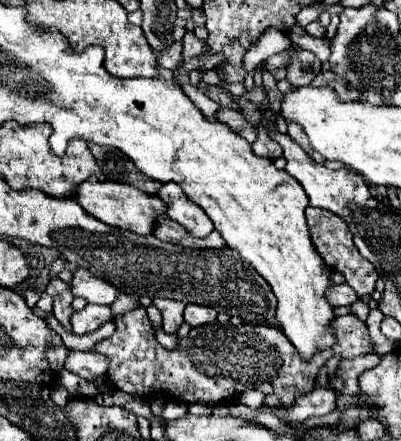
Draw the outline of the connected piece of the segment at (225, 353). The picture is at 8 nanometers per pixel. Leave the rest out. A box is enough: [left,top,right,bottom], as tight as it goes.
[93,306,373,406]

